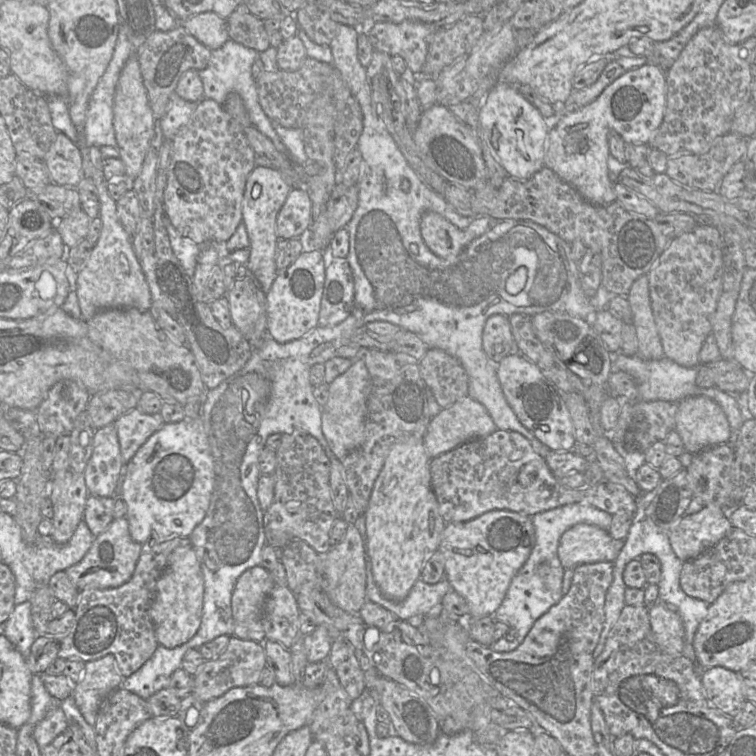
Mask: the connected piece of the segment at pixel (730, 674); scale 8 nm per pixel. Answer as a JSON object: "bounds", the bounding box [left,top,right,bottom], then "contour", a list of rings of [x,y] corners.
{"bounds":[700,666,746,719],"contour":[[[714,666],[703,669],[700,680],[708,701],[734,719],[746,700],[739,673]]]}

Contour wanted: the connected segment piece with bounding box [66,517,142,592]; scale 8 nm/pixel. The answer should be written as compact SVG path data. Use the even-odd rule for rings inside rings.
M127 518L114 519L109 527L94 539L84 558L68 568L66 574L80 592L88 588L117 588L132 578L141 550L142 545L135 542L130 535Z

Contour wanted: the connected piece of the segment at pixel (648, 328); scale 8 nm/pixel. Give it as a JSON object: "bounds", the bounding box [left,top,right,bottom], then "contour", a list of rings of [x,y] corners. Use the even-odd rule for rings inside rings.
{"bounds":[627,276,663,360],"contour":[[[648,276],[636,279],[627,296],[632,311],[632,324],[638,339],[638,355],[647,360],[663,357],[663,347],[651,307]]]}

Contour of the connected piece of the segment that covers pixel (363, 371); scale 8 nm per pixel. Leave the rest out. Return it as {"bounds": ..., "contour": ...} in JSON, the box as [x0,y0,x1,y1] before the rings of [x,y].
{"bounds":[321,360,369,460],"contour":[[[358,360],[328,386],[327,403],[322,407],[321,428],[327,443],[337,459],[343,460],[364,440],[369,373],[364,360]]]}

